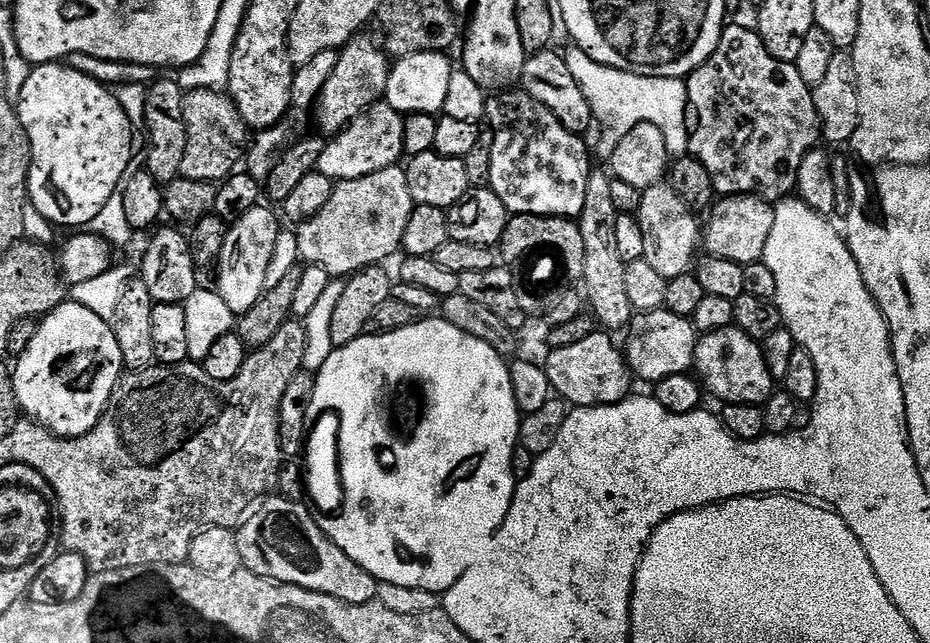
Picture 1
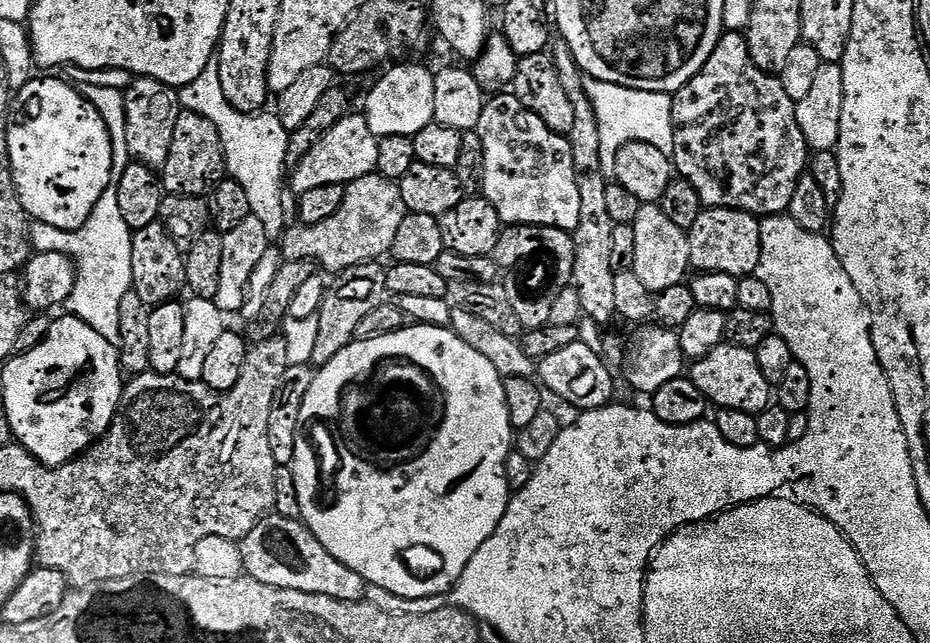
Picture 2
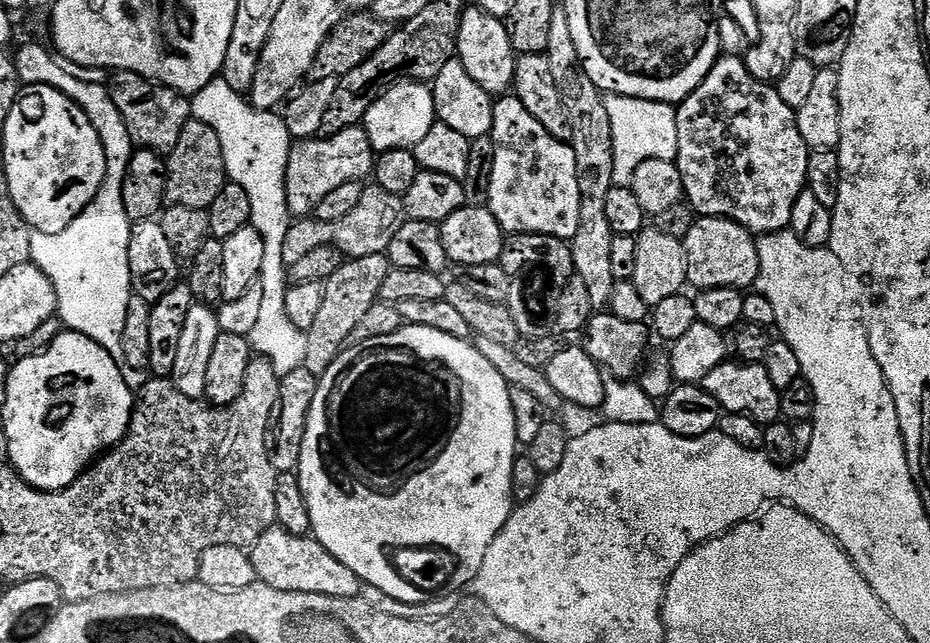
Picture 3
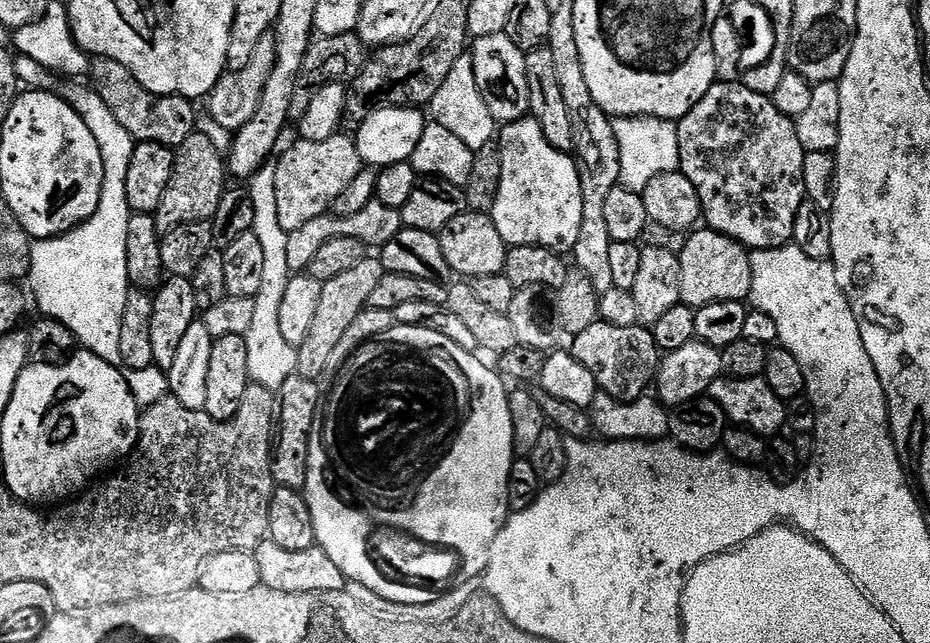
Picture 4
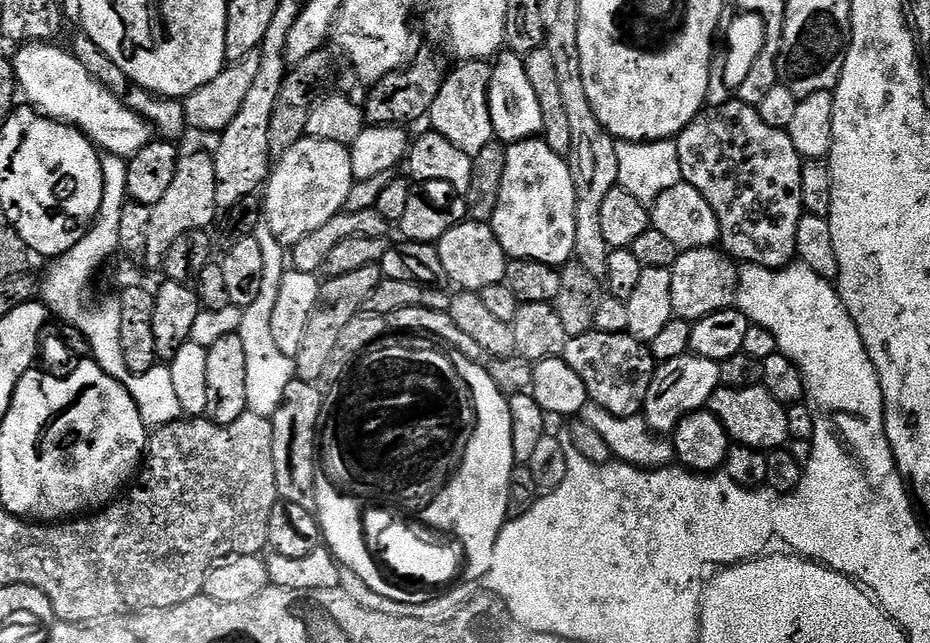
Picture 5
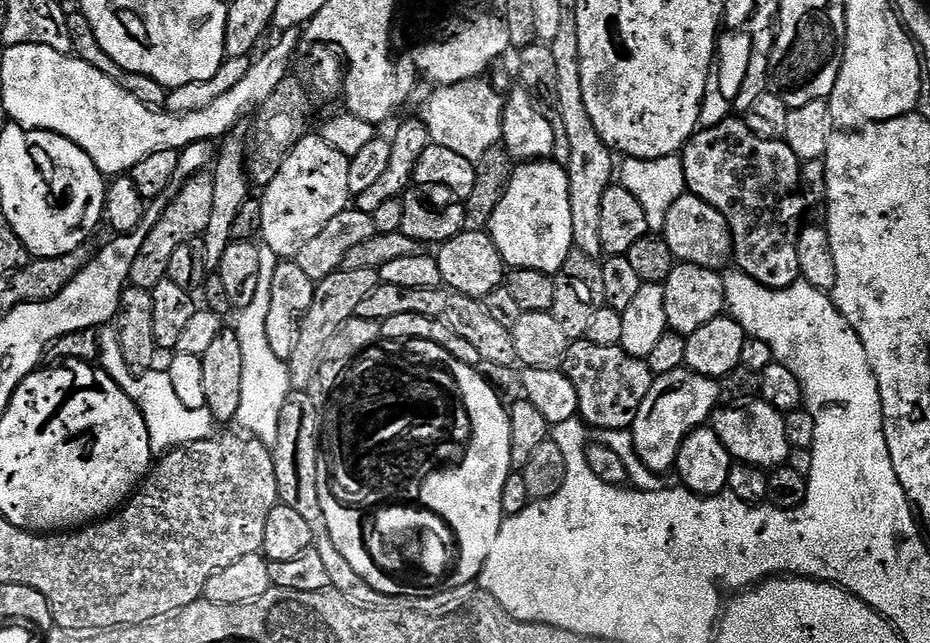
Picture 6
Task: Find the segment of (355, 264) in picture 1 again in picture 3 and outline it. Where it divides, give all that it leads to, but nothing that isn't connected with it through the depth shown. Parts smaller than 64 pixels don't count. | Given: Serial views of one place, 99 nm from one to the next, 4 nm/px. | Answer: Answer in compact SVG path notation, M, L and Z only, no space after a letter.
M368 186L362 194L362 202L358 202L358 206L354 206L354 210L338 222L322 222L315 218L300 218L293 222L282 245L282 258L285 264L291 266L302 262L306 254L322 246L332 246L348 258L387 253L394 234L398 234L405 219L404 202L400 196L377 186Z

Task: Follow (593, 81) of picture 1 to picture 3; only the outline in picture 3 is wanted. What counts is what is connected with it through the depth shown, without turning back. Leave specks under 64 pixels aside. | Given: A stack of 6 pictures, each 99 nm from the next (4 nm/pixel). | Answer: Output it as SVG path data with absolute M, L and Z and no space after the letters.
M604 96L606 114L610 114L610 130L614 138L614 150L618 155L614 158L613 185L617 188L631 188L634 172L642 162L647 160L675 161L678 154L678 122L676 121L676 108L670 104L663 104L657 100L639 100L629 96Z

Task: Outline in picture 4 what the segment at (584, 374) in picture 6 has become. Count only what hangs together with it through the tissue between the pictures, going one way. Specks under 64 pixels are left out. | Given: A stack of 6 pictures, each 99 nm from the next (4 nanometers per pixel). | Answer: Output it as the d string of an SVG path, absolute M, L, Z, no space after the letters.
M599 319L594 326L571 337L570 351L590 374L594 374L597 389L613 398L632 401L645 395L653 387L656 371L660 368L662 351L656 345L655 336L648 326L610 326Z

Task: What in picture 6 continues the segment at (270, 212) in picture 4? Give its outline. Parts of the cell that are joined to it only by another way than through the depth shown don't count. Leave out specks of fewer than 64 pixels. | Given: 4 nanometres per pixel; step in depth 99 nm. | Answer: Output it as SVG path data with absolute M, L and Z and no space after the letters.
M260 248L262 270L258 270L258 290L250 306L239 309L240 316L234 324L238 342L242 342L242 402L238 406L235 423L245 428L249 437L261 440L266 445L275 445L278 438L278 418L289 392L293 391L286 361L278 358L266 338L266 318L270 315L270 282L274 282L274 270L278 258L271 250Z

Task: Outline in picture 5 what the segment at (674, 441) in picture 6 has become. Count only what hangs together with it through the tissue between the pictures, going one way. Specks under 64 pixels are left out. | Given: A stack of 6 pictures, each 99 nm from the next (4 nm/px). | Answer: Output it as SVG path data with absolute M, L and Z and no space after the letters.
M685 354L672 361L661 363L650 382L650 390L646 390L643 418L652 432L672 434L679 420L691 412L703 409L710 394L714 394L714 390L719 387L721 387L720 365L715 360Z

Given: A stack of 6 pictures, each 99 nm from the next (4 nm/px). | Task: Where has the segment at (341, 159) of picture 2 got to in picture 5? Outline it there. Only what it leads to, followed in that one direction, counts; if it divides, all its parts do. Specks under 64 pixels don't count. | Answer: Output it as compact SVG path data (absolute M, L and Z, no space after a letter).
M305 135L275 161L262 192L262 220L280 244L302 242L306 234L322 230L330 218L345 211L344 203L354 183L349 149L347 144Z

